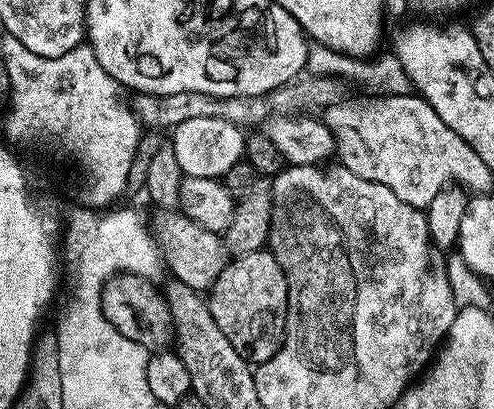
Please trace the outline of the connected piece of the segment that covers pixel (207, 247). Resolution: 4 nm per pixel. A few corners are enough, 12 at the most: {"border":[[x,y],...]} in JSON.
{"border":[[167,208],[152,229],[173,279],[209,291],[223,237]]}

